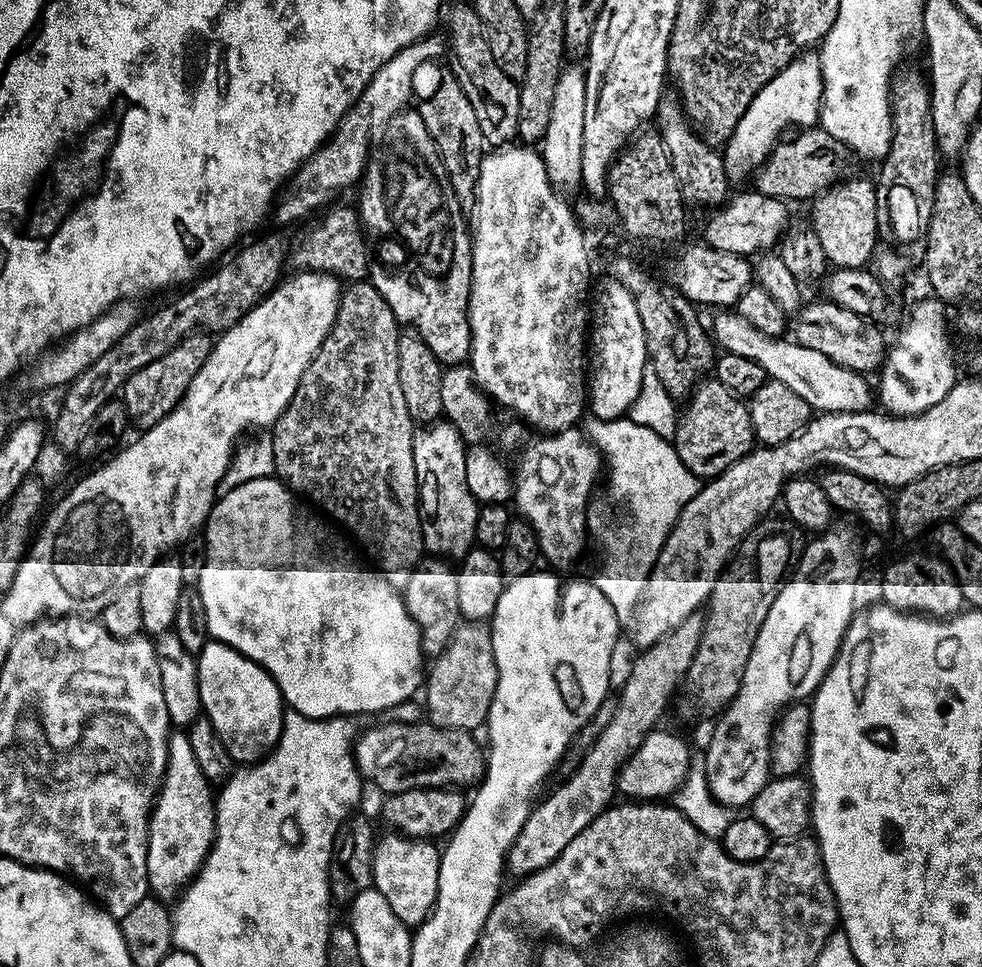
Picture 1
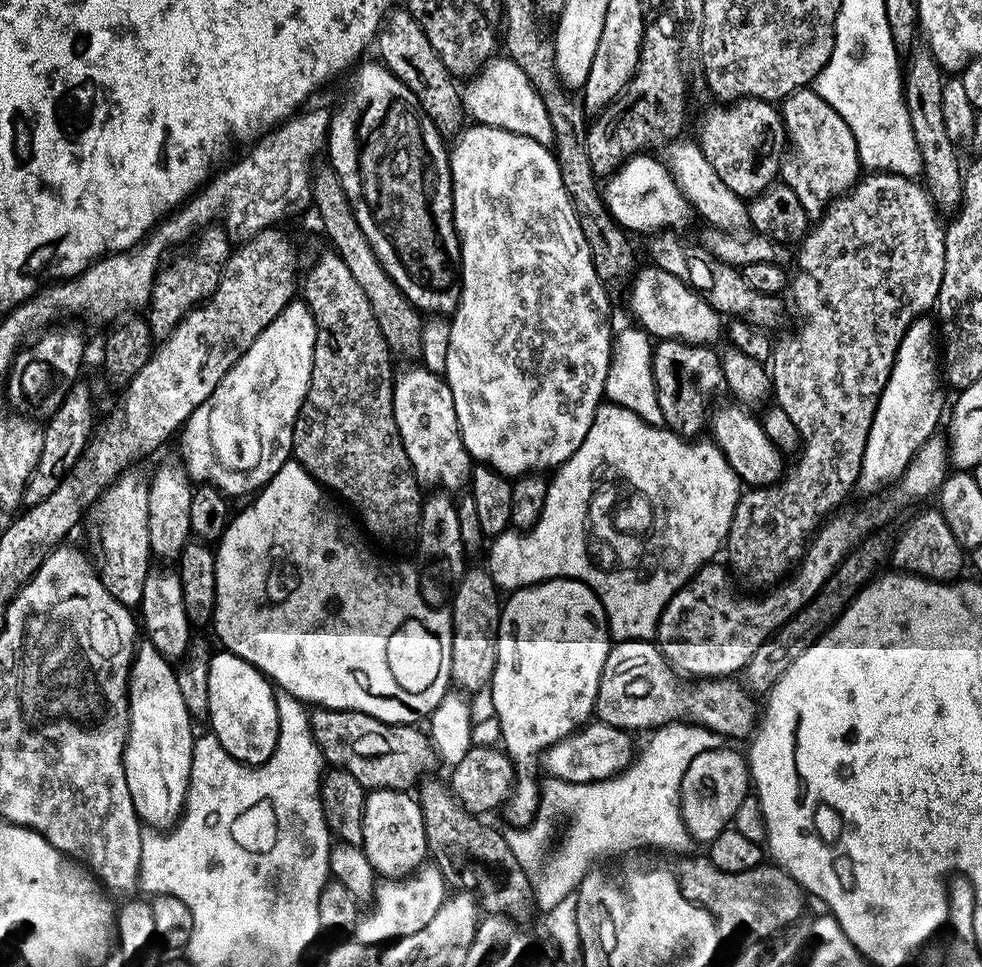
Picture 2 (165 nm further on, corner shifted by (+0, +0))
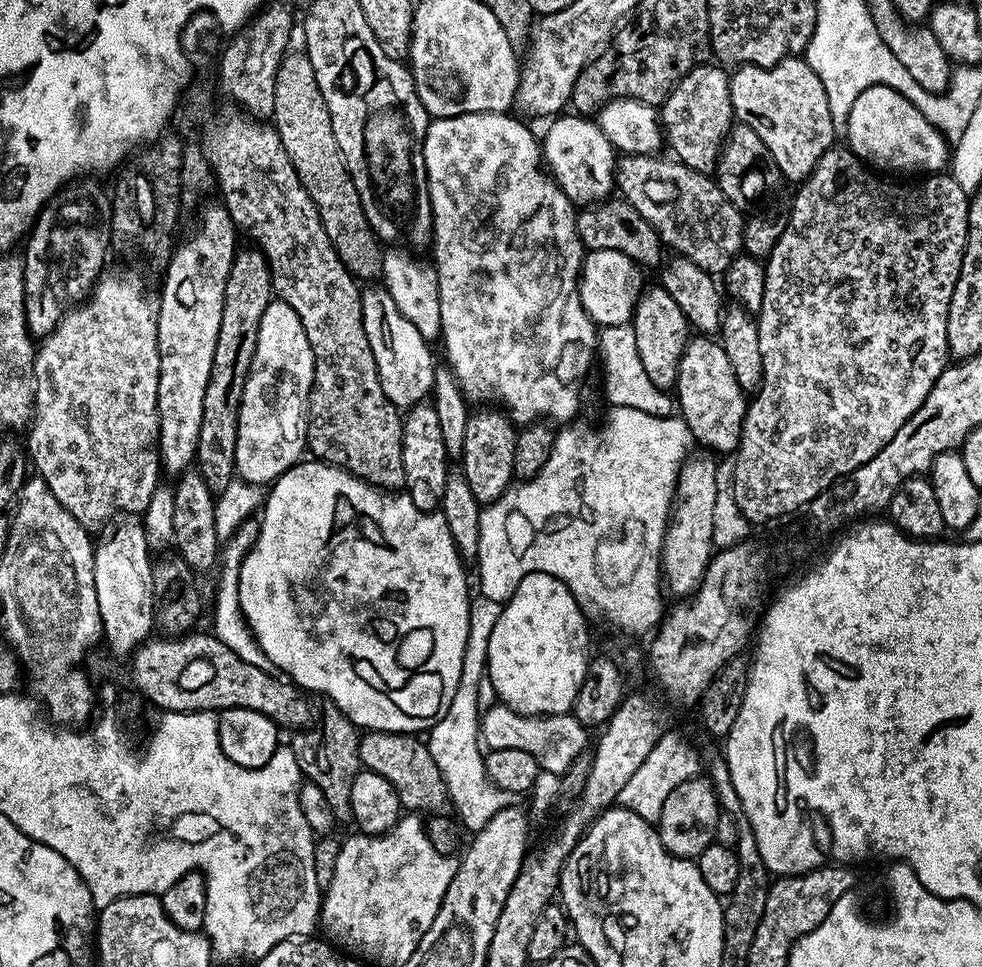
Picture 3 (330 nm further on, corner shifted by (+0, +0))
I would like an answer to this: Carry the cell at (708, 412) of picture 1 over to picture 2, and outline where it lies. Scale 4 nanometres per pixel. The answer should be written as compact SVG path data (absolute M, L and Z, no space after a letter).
M660 340L652 350L652 373L656 379L656 397L658 406L662 406L663 427L685 438L696 438L705 431L710 416L708 399L724 388L724 375L720 365L721 353L707 344L687 344L684 340Z

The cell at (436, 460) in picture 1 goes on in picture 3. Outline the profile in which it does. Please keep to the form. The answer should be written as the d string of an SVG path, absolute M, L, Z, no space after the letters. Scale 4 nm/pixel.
M368 286L361 291L360 301L362 302L362 322L366 330L366 338L370 342L370 350L374 350L374 366L378 366L378 378L382 382L382 394L386 394L386 398L390 398L397 410L407 410L413 408L415 404L425 403L433 395L434 372L438 365L437 359L432 358L429 341L422 338L422 334L418 334L418 329L414 326L414 322L410 322L402 314L402 310L398 310L398 306L394 302L394 298L390 298L390 294L383 286Z

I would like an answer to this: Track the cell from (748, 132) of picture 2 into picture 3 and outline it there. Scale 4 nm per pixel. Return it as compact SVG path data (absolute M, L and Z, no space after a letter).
M716 62L699 64L672 87L672 92L659 105L658 115L666 144L672 147L671 155L690 170L715 173L720 159L720 149L734 123L730 76Z

